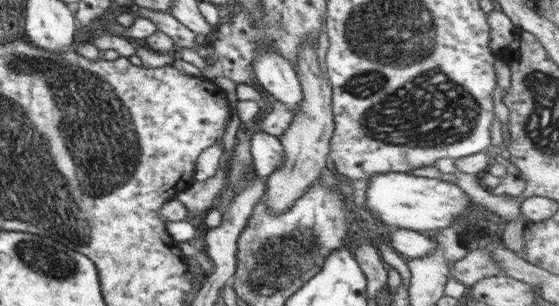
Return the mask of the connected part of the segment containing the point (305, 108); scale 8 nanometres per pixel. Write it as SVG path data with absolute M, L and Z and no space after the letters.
M305 41L301 45L303 50L297 56L299 58L298 68L295 69L300 85L302 85L304 101L301 110L293 116L290 128L279 137L284 147L284 162L278 170L274 170L266 178L267 187L262 199L272 214L286 212L296 199L306 194L306 190L320 179L325 170L326 160L329 160L330 140L334 130L333 107L331 106L333 94L329 80L320 70L318 56L309 45L310 41Z

